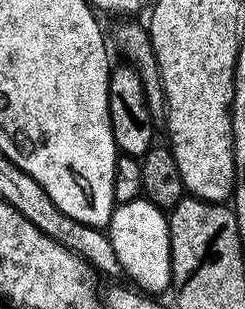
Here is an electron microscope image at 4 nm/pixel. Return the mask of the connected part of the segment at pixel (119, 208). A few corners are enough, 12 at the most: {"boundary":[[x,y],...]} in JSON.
{"boundary":[[143,197],[117,202],[106,234],[151,291],[173,286],[168,215]]}

